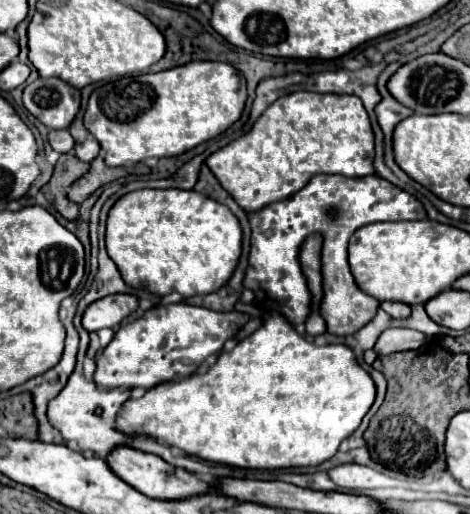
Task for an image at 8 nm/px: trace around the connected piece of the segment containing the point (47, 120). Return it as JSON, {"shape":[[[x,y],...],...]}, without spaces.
{"shape":[[[38,77],[24,89],[24,107],[46,127],[66,129],[80,109],[80,89],[56,77]]]}

